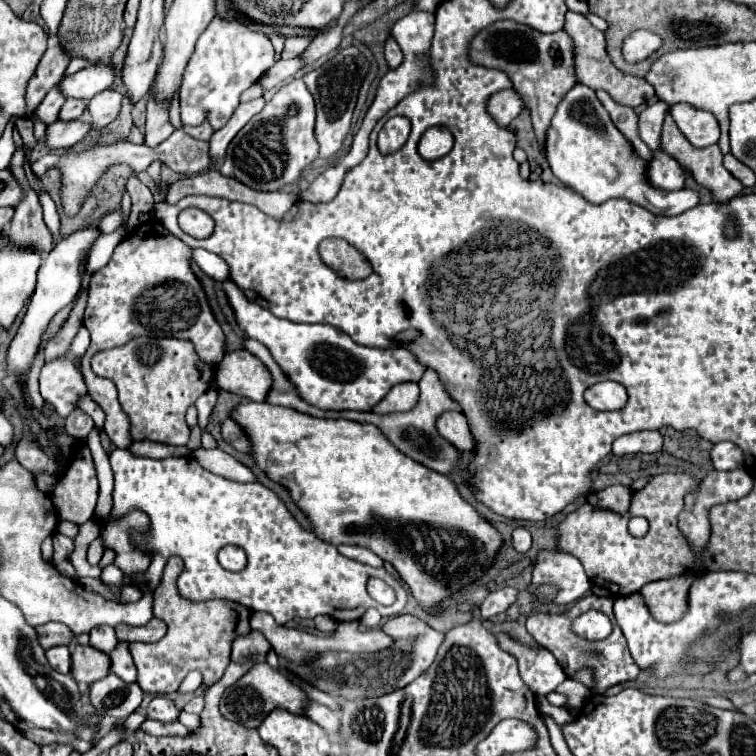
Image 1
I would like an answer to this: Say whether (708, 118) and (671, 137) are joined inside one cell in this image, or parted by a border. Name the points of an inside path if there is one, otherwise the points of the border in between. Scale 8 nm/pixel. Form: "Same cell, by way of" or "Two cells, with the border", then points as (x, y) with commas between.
Two cells, with the border (670, 108), (678, 129), (693, 146), (708, 148), (710, 145), (718, 144)

